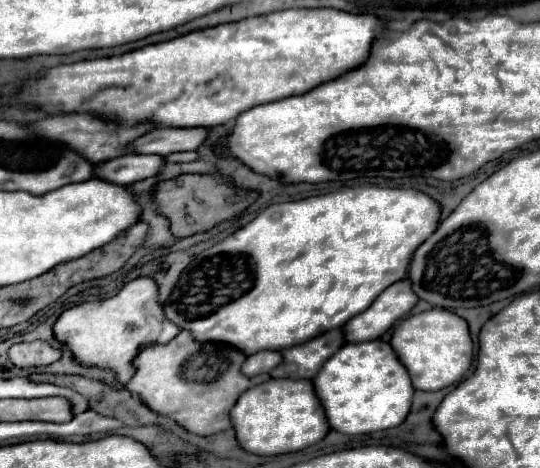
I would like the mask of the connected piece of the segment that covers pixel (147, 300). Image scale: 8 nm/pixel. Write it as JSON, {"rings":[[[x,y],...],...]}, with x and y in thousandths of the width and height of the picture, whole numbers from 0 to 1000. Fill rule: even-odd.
{"rings":[[[254,592],[202,639],[150,647],[117,665],[98,707],[113,733],[128,737],[146,771],[213,788],[220,818],[231,823],[254,793],[246,771],[261,746],[272,733],[313,733],[335,703],[306,677],[302,652],[294,647],[291,600],[280,592]]]}

